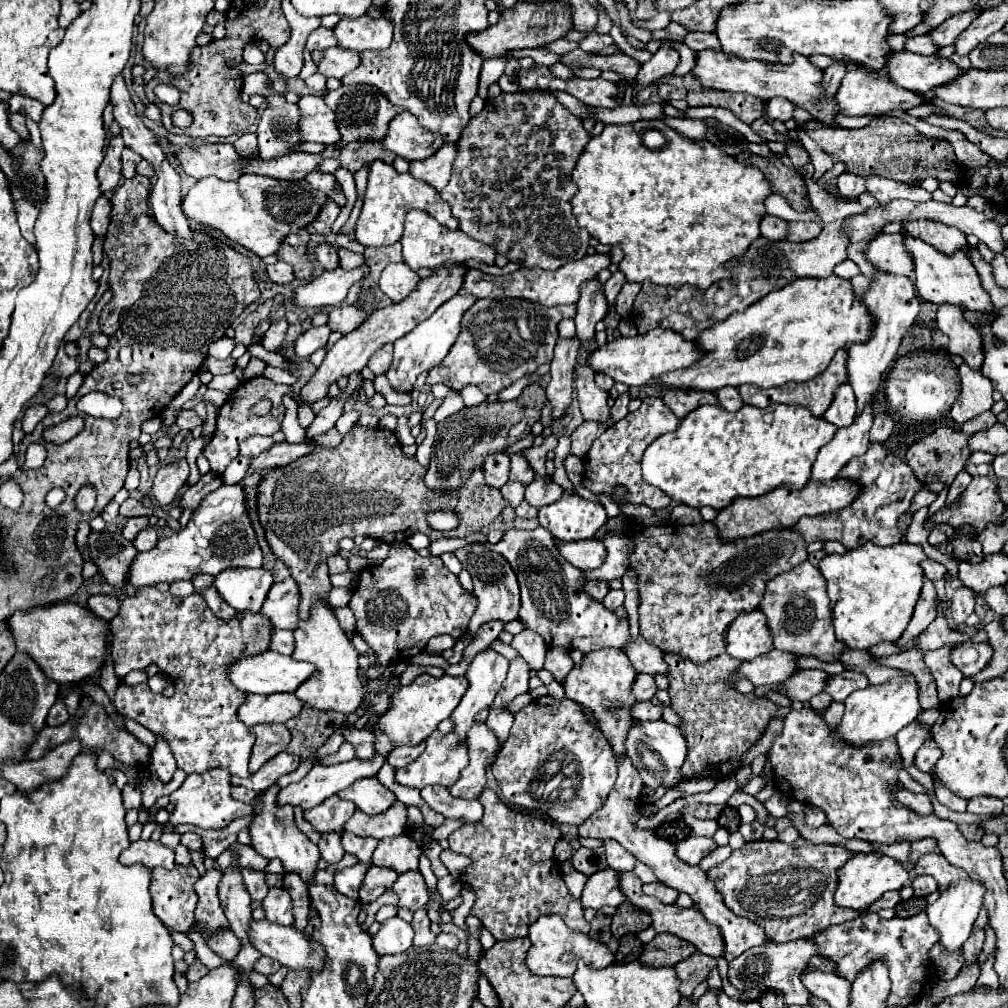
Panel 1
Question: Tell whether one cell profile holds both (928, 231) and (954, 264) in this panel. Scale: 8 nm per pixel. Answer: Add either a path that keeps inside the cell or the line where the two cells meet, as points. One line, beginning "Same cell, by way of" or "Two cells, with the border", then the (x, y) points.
Two cells, with the border (903, 230), (906, 230), (912, 237), (932, 245), (934, 249), (946, 255), (955, 255), (960, 252), (969, 256)

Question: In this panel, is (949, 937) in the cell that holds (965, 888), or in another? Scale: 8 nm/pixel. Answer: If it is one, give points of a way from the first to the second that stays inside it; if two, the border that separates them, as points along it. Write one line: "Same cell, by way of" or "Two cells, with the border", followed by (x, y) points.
Same cell, by way of (951, 927)

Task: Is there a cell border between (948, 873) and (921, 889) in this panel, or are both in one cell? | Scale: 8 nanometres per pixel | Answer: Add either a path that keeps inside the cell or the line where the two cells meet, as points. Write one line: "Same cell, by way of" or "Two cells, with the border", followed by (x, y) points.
Two cells, with the border (914, 875), (929, 875), (934, 877), (934, 879), (938, 882), (938, 890)

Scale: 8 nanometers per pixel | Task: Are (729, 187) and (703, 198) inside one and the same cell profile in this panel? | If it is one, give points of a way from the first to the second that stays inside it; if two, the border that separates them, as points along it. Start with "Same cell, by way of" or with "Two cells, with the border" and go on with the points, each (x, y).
Same cell, by way of (717, 195)

